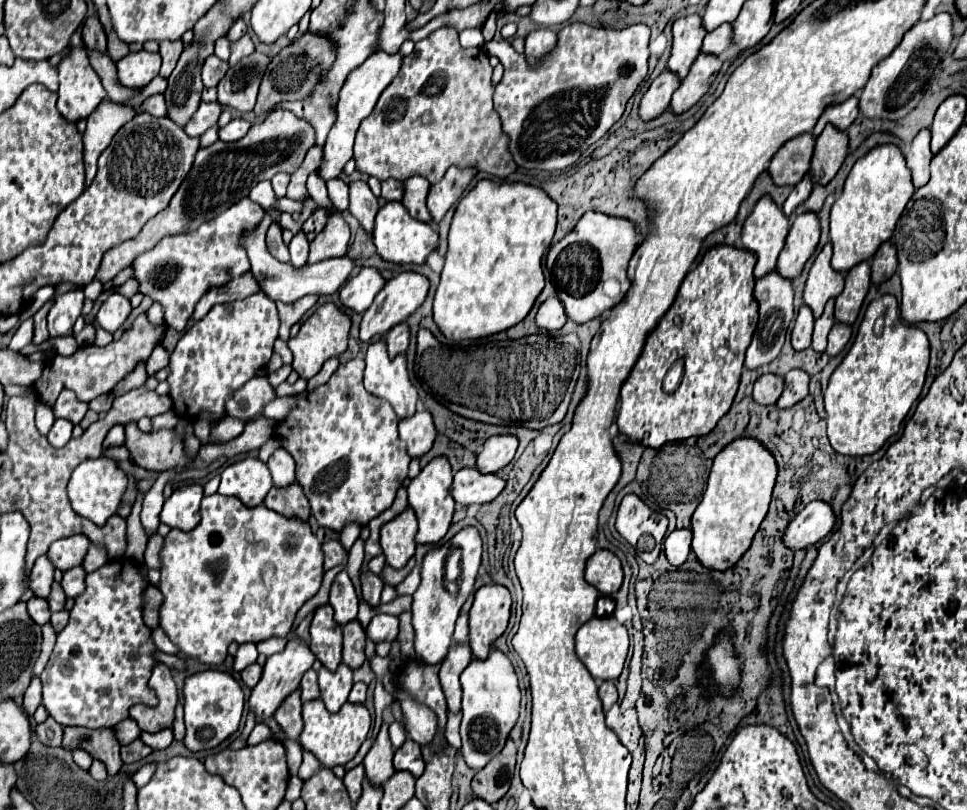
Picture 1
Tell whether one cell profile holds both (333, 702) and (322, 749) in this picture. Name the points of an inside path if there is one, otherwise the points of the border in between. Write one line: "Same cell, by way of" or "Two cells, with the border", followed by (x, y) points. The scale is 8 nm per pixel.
Two cells, with the border (320, 698), (321, 701), (325, 704), (326, 710), (330, 714), (338, 714), (338, 712), (341, 710), (341, 707), (344, 707), (344, 704), (348, 702)

